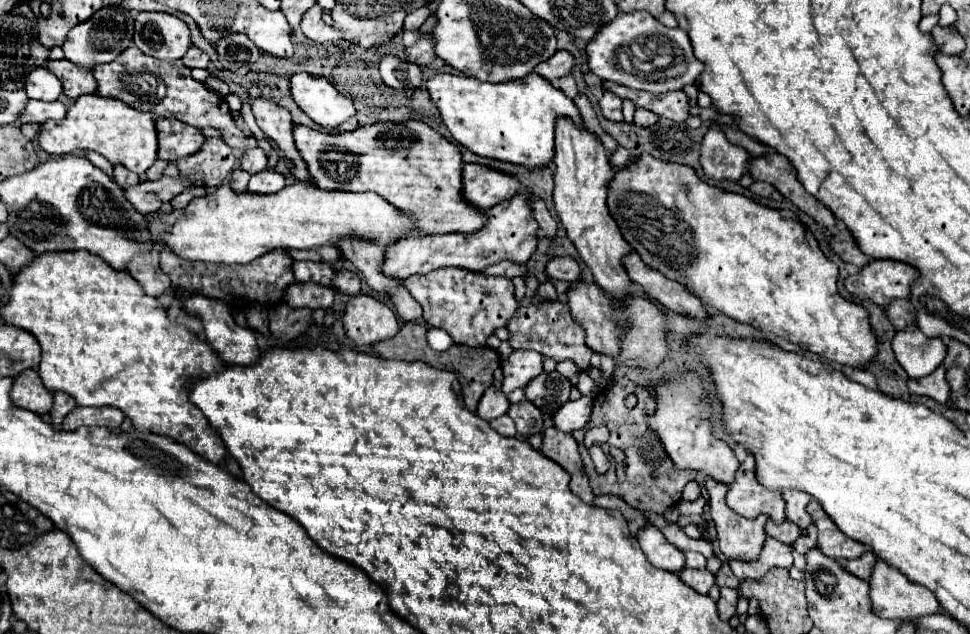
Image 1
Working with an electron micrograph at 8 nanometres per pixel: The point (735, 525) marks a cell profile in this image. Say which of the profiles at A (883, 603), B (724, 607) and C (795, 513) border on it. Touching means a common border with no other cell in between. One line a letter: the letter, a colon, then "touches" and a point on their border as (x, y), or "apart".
A: apart
B: apart
C: apart

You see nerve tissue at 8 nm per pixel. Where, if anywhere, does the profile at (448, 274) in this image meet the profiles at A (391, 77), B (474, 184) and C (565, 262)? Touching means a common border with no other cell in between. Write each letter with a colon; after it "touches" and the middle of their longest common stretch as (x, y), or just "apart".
A: apart
B: apart
C: apart

